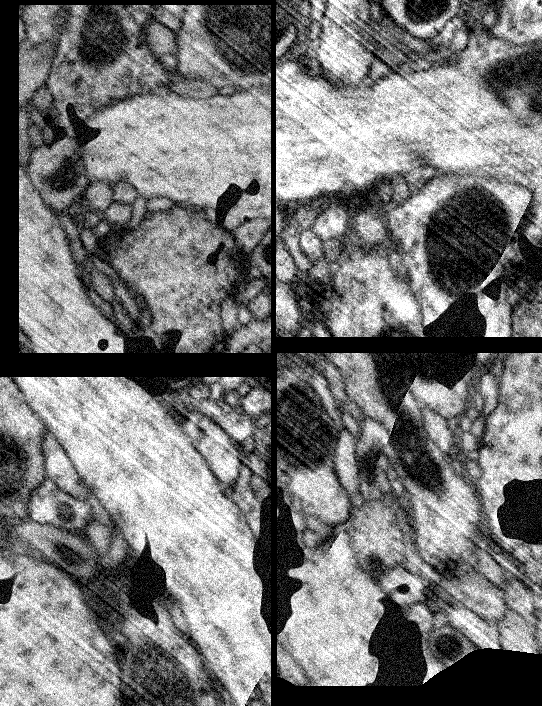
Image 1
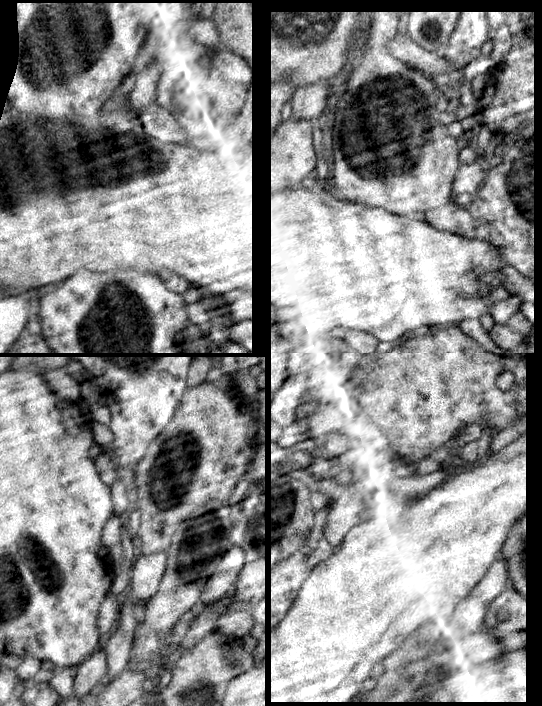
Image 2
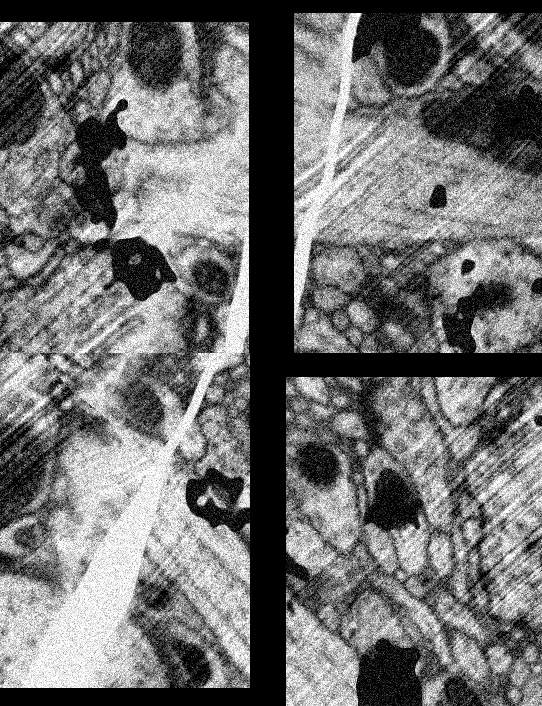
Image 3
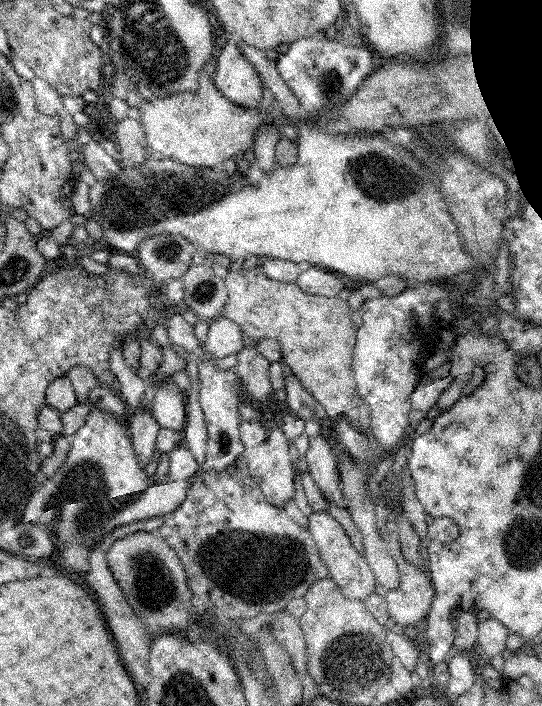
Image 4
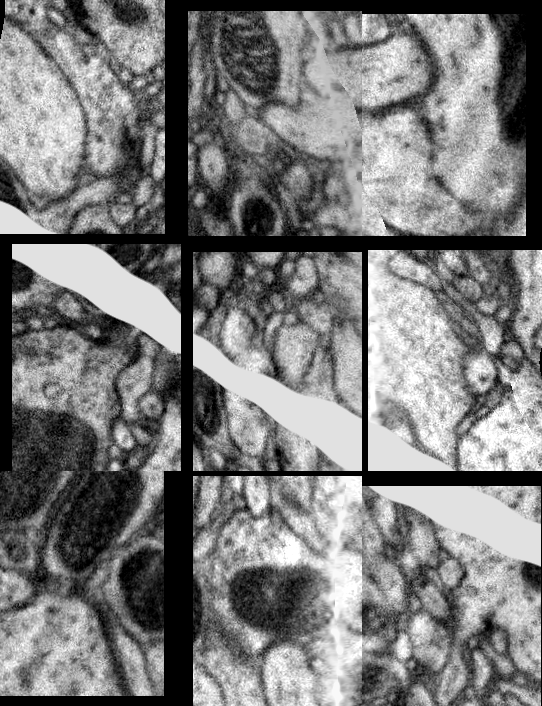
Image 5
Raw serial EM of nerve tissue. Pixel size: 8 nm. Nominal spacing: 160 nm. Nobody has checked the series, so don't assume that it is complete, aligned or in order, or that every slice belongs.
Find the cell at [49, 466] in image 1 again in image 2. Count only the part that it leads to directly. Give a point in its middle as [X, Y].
[467, 615]

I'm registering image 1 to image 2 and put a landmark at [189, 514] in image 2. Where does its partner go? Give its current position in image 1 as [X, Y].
[388, 418]

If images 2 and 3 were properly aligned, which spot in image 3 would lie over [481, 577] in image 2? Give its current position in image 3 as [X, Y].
[56, 506]

